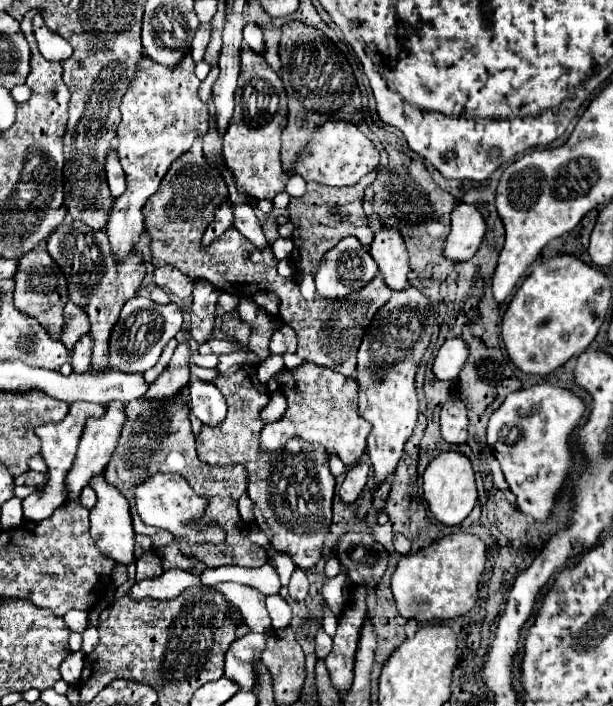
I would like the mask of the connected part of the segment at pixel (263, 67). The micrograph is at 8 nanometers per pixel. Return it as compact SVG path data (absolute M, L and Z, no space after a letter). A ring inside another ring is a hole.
M242 49L240 59L242 59L242 63L240 63L240 77L238 77L238 87L236 87L236 93L234 93L236 107L234 107L232 123L228 127L228 135L224 135L222 155L224 155L226 165L232 169L238 185L250 197L272 201L274 195L284 191L286 181L288 181L288 175L284 173L282 165L280 165L280 135L282 135L282 131L286 127L286 115L288 115L286 91L282 87L280 77L268 67L268 63L264 61L262 55L256 55L254 51L248 51L248 49Z

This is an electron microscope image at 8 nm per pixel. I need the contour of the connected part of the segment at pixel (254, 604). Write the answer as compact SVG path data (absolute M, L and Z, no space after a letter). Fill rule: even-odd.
M216 583L214 589L220 593L224 593L246 617L246 625L250 627L250 631L256 633L268 633L272 629L270 625L270 617L264 605L264 597L258 589L248 587L248 585L240 585L240 583Z

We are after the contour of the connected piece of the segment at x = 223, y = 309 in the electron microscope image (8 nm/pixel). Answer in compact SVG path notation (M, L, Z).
M222 293L220 299L218 299L218 311L216 311L216 315L228 313L228 311L232 311L236 307L238 307L238 297L236 295L230 295L230 293L226 293L226 295Z

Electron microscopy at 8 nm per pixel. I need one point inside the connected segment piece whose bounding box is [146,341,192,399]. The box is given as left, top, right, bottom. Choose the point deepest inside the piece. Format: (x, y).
(177, 374)

